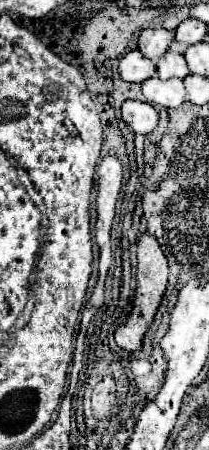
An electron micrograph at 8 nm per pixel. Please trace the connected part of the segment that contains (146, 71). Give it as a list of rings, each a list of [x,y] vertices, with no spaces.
[[[131,50],[121,58],[119,64],[119,74],[125,82],[143,82],[147,78],[157,76],[157,66],[153,60],[143,56],[139,50]]]

